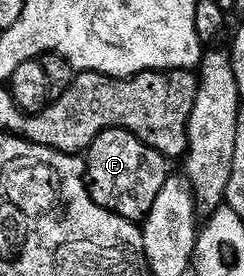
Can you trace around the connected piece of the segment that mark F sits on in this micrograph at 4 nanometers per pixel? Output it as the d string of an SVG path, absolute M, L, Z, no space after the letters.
M108 128L95 138L87 153L87 187L98 206L114 212L121 220L144 221L159 190L171 175L170 161L125 128Z

